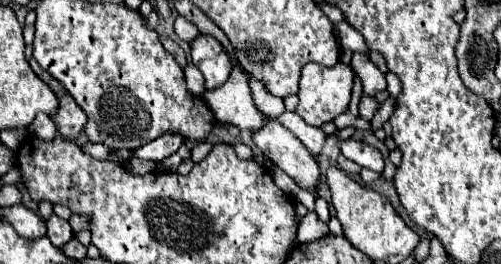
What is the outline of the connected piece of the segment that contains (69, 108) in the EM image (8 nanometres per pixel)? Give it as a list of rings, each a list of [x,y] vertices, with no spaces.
[[[29,59],[29,63],[31,63],[31,69],[39,75],[39,79],[43,79],[43,81],[53,89],[53,93],[55,93],[57,99],[59,99],[59,109],[51,115],[51,119],[53,119],[55,125],[57,125],[59,135],[61,135],[63,139],[73,141],[73,139],[83,131],[83,125],[87,123],[87,115],[85,115],[83,109],[75,103],[75,99],[65,91],[65,87],[63,87],[57,79],[53,79],[47,71],[43,71],[35,59]]]

